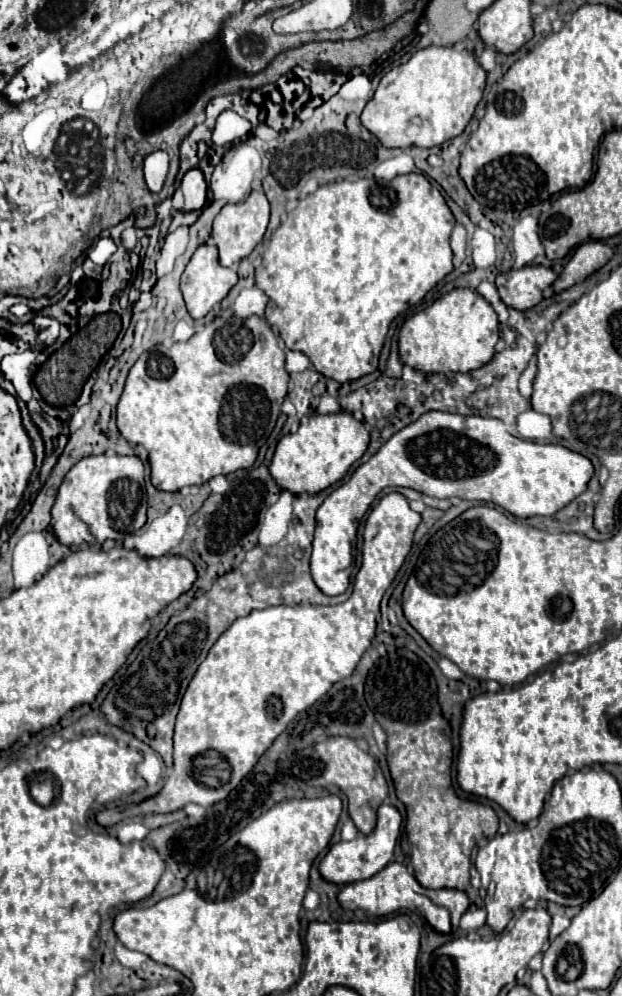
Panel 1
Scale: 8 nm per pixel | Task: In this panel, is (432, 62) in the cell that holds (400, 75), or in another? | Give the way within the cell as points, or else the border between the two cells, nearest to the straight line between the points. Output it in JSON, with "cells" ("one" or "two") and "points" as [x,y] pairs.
{"cells":"one","points":[[417,77]]}

